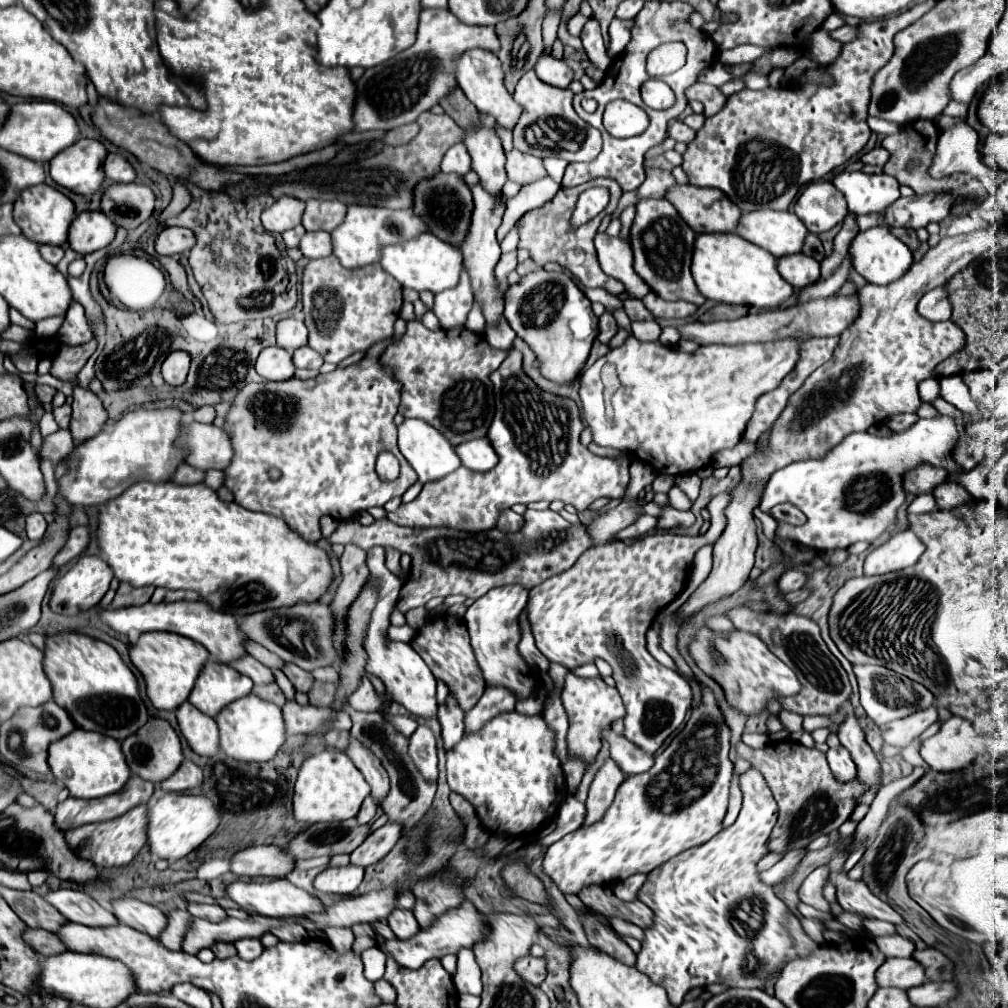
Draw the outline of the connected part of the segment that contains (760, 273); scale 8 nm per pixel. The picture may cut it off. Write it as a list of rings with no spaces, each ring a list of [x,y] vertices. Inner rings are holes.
[[[736,233],[698,235],[692,257],[692,277],[706,299],[758,309],[778,309],[794,293],[794,287],[782,279],[776,269],[776,257],[766,249],[748,243]]]

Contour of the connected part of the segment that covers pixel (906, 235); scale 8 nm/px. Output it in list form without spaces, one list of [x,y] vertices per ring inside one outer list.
[[[894,227],[890,229],[900,241],[904,241],[912,251],[918,247],[918,237],[916,237],[916,231],[914,229],[904,229],[904,227]]]

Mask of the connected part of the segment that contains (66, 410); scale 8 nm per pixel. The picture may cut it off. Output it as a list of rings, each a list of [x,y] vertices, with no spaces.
[[[62,405],[62,407],[56,407],[54,409],[54,419],[56,423],[60,425],[60,429],[68,429],[68,423],[70,423],[70,405]]]

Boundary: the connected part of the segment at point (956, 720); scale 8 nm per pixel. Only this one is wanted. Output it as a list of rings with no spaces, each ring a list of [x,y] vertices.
[[[952,715],[942,723],[940,731],[920,741],[920,757],[934,771],[956,771],[968,767],[982,751],[982,735],[978,735],[968,719]]]

